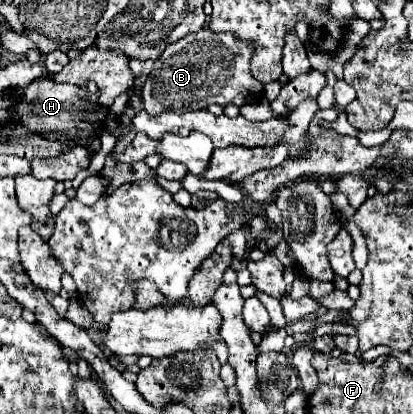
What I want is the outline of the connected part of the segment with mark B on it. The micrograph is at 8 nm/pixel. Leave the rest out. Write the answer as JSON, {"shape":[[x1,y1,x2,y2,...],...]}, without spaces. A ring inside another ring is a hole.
{"shape":[[201,29,185,35,163,51,147,75,141,93,145,111,149,115,185,113,207,109,213,103,233,103,241,107,245,103,259,101,263,97,263,83,255,81,251,75,251,55,253,49,247,43,237,41,233,33,213,33,209,29]]}

